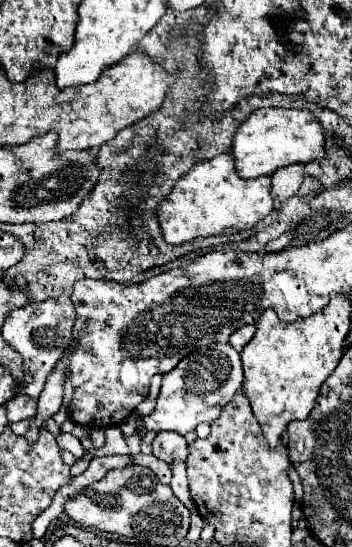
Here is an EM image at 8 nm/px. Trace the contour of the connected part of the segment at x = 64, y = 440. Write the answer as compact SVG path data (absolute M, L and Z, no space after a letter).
M60 432L58 436L56 436L56 442L58 442L58 448L60 450L70 450L76 458L82 458L82 446L80 446L80 440L76 438L76 436L72 436L72 434L66 434L66 432Z

